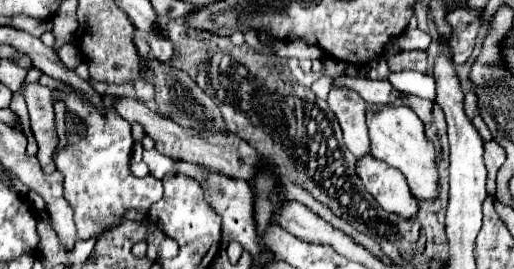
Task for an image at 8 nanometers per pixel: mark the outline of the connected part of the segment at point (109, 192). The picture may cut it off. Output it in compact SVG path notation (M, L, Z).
M58 89L52 91L52 103L62 101L66 113L84 125L84 135L78 143L68 143L54 153L58 171L64 174L64 197L74 210L74 223L78 229L78 239L90 239L102 229L112 225L126 209L138 209L146 213L152 203L162 199L162 181L154 177L132 177L128 171L132 153L132 125L116 115L112 107L112 97L104 95L104 105L108 115L100 115L92 105L80 99L74 91Z

